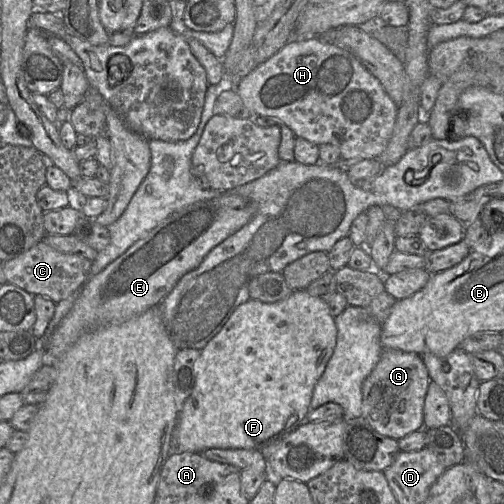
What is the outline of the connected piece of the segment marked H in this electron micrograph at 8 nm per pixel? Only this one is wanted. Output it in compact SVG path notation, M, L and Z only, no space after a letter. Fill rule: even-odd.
M320 38L291 39L283 48L264 63L256 67L247 76L236 83L235 90L241 97L244 105L260 117L273 117L282 120L296 135L304 138L318 146L332 144L339 148L340 159L345 162L352 162L363 159L378 159L385 150L392 136L398 107L385 92L382 85L349 51L339 48L331 43L322 41Z

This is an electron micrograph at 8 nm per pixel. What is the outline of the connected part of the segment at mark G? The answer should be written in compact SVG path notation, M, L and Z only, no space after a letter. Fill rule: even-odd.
M383 349L377 365L362 385L362 417L377 433L396 440L423 429L423 408L430 381L428 370L420 355ZM402 400L405 400L406 406L401 412L399 404Z

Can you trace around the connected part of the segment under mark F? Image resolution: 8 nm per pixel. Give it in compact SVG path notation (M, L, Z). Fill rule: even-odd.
M306 290L293 291L288 298L276 303L264 303L250 299L239 305L222 329L200 351L200 356L196 362L195 384L178 414L177 423L171 437L171 450L172 446L175 445L175 451L191 453L202 453L207 449L249 449L260 451L262 448L288 435L299 425L306 422L306 417L310 411L313 389L334 352L336 341L337 327L335 317L331 316L328 303L320 298L311 296Z

